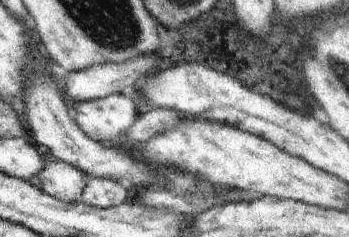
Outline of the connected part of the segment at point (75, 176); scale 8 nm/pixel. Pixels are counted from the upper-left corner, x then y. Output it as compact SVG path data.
M51 159L38 177L43 192L61 202L73 204L80 200L87 176L72 164Z

